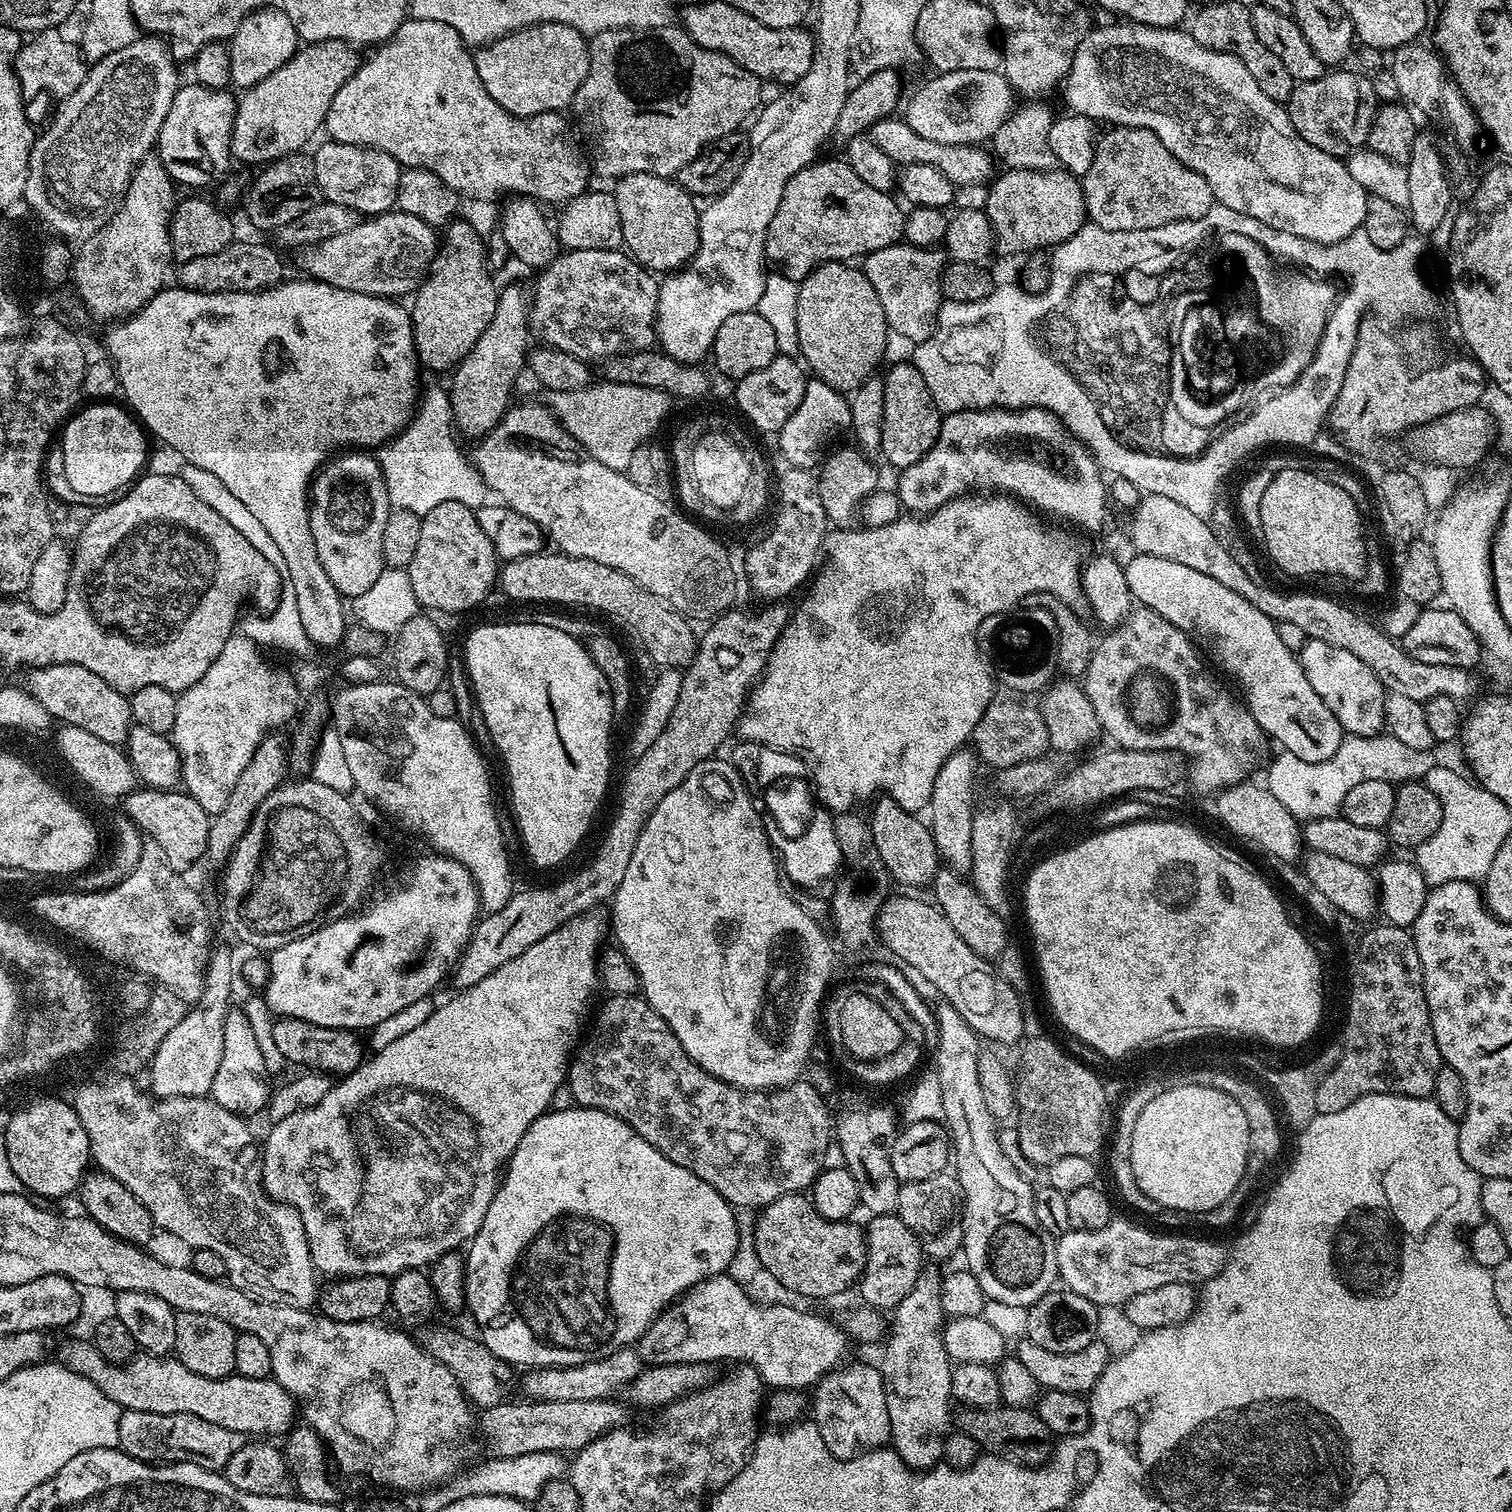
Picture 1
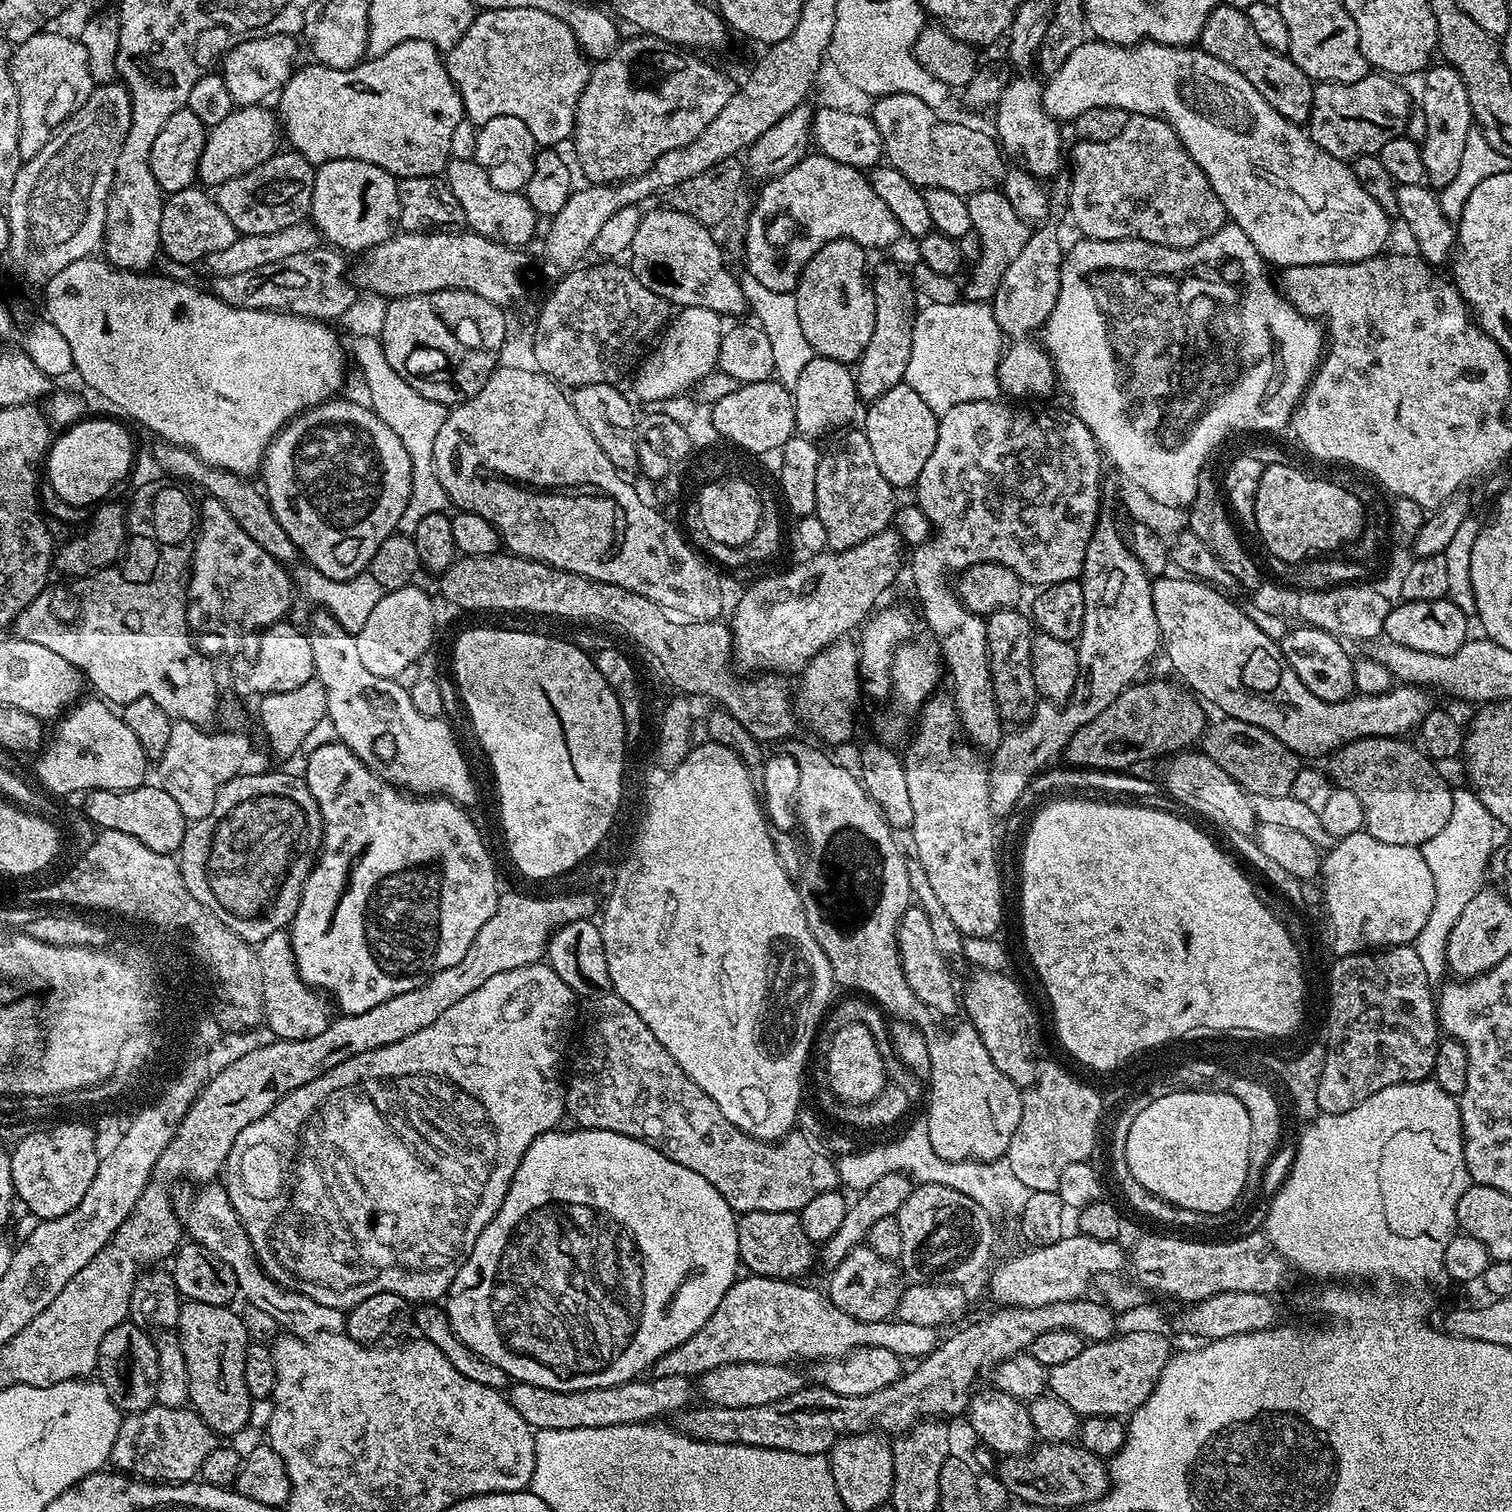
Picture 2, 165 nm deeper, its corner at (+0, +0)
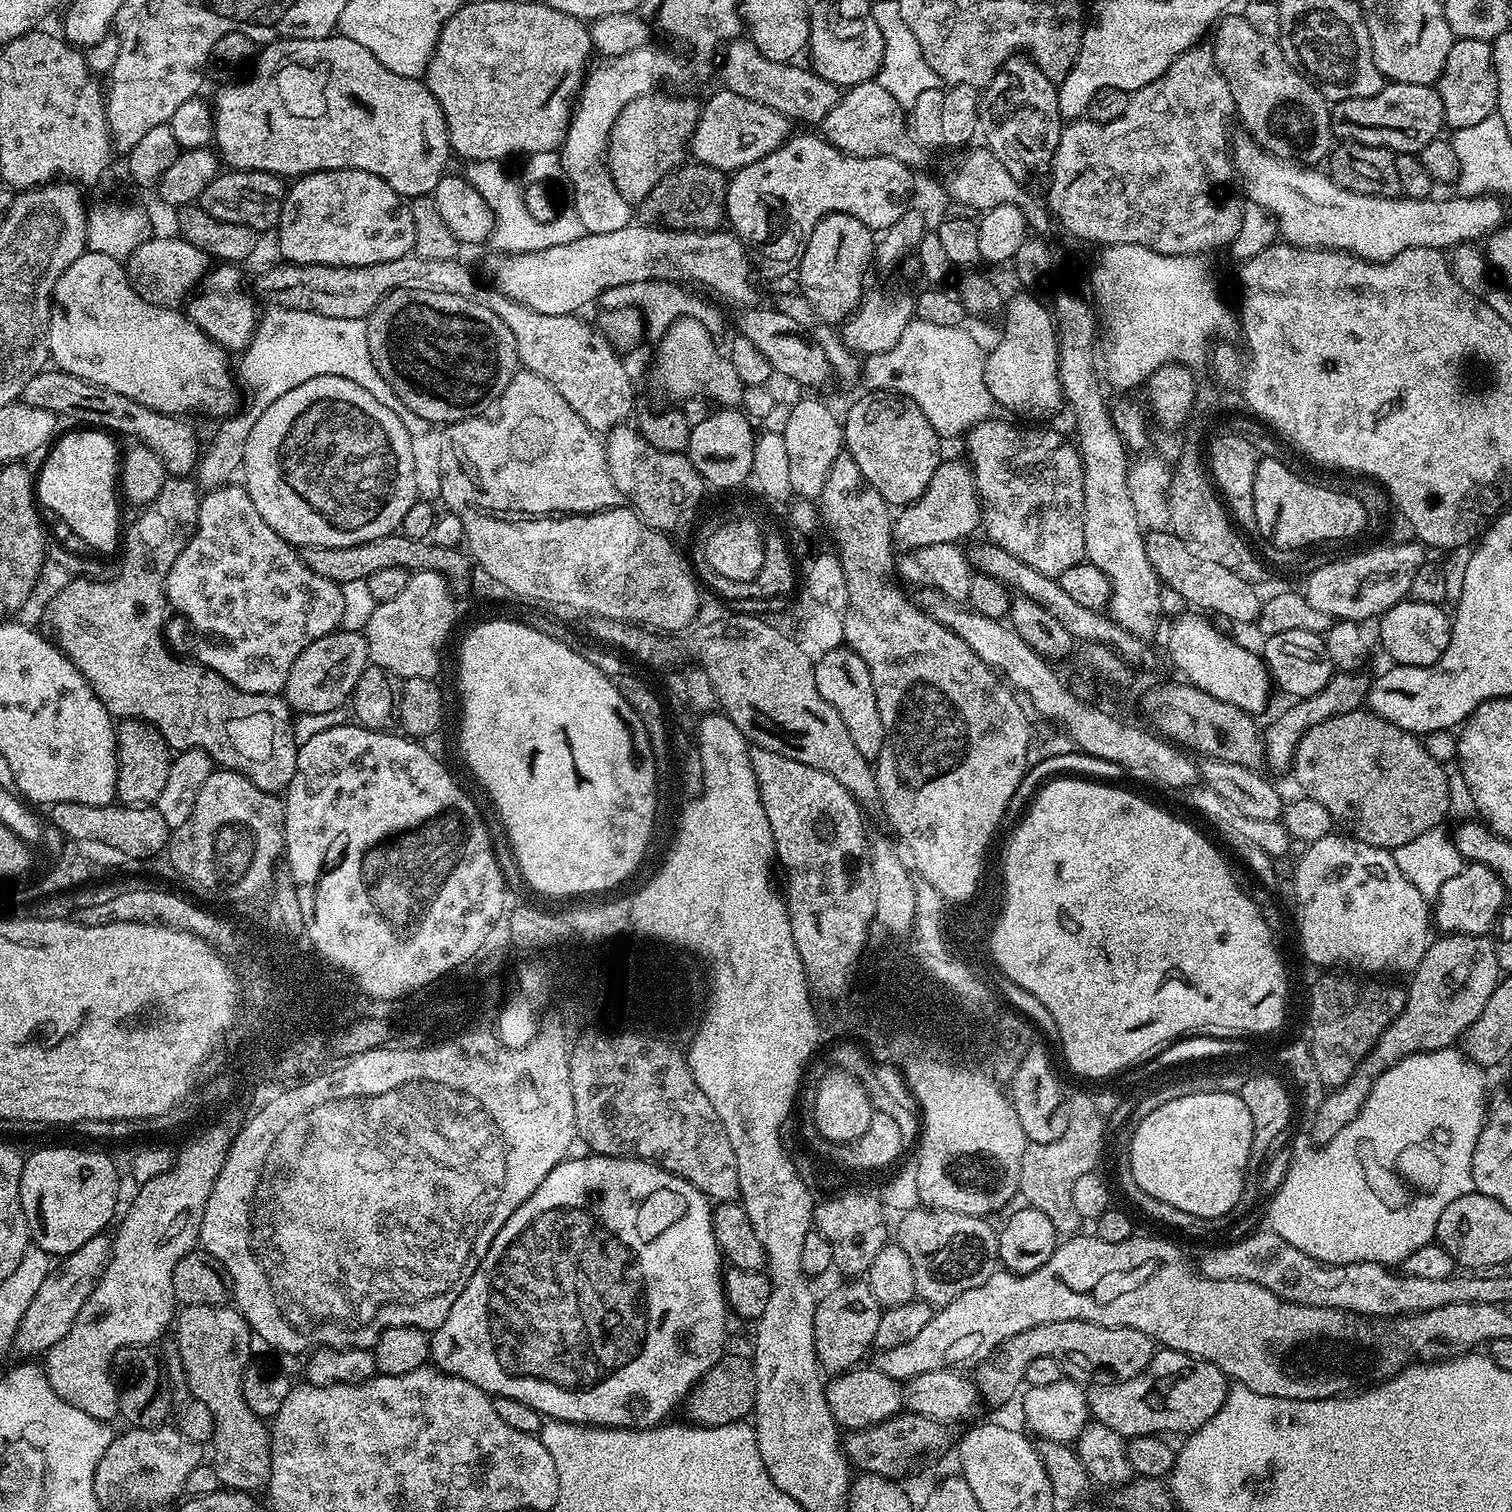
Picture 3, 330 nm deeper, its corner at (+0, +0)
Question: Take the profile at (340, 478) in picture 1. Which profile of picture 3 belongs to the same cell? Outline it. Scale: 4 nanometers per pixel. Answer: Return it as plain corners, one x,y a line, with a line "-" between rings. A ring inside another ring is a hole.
319,376
310,378
310,382
302,382
302,386
294,386
294,390
286,390
282,398
274,402
274,406
266,406
262,418
254,422
250,434
244,443
244,462
242,465
242,486
250,494
250,502
254,502
258,514
266,518
266,526
274,530
287,544
305,548
306,546
358,546
362,542
370,542
374,538
391,536
399,529
402,518
406,518
406,510
414,506
418,491
414,478
414,457
411,453
412,436
398,422
398,414
386,410
378,398
372,397
358,382
350,382
350,378
337,376

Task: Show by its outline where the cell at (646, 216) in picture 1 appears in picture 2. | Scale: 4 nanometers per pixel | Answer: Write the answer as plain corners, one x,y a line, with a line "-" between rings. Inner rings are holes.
659,206
653,212
645,211
641,215
640,221
638,222
638,231
634,233
634,242
630,249
630,257
632,256
632,262
630,261
630,268
636,273
639,282
642,282
643,286
647,289
652,290
655,294
658,294
664,300
667,300
669,305
675,306
677,309
682,308
705,308
706,310
714,310
721,314
727,314
736,316
732,318
740,318
743,312
746,312
746,301
744,299
744,291
740,285
737,273
732,273
730,269
724,265
724,252
720,249
718,241
712,237
713,229
709,225
698,222
694,218
690,218
690,214
682,214
678,210
669,208
667,206

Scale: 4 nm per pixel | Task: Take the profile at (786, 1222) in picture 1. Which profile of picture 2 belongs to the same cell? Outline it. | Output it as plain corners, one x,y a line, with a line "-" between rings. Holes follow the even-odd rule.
745,1212
736,1221
738,1226
738,1250
741,1265
753,1276
769,1276
775,1280
796,1280
808,1272
818,1260
817,1245
802,1230
800,1218
794,1212

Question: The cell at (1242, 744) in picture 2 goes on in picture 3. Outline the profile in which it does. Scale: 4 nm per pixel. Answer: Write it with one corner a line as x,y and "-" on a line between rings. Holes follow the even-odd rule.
1337,671
1330,678
1330,682
1326,682
1322,690
1318,690
1318,694
1310,694
1292,702
1292,705
1269,728
1263,729
1266,764
1276,772
1287,773
1292,767
1292,759
1296,757
1298,742
1304,737
1306,730
1318,726
1318,722
1326,722
1326,718
1334,718
1338,714
1350,714
1354,710
1365,707
1370,680
1364,675
1363,671

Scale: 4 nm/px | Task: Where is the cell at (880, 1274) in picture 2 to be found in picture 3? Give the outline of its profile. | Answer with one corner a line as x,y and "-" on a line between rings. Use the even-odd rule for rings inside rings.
860,1278
844,1282
841,1288
833,1290
829,1296
821,1295
814,1314
814,1342
816,1358
825,1373
839,1374
857,1367
874,1345
874,1334
878,1331
878,1318
882,1306
870,1290
870,1286

